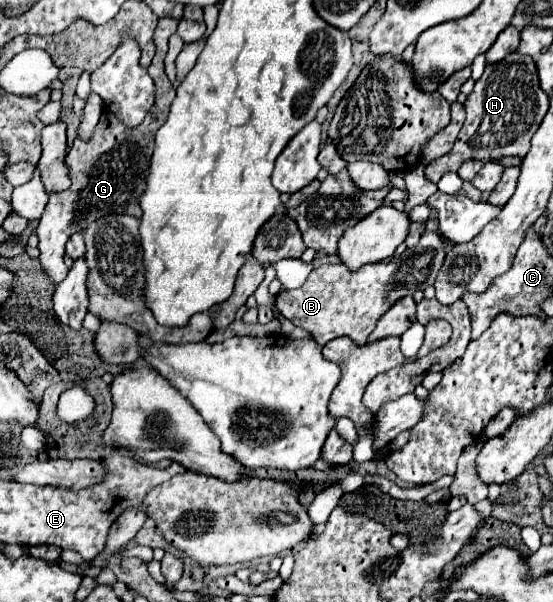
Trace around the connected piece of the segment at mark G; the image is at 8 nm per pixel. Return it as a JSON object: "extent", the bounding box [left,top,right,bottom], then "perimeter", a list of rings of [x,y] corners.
{"extent":[37,17,179,285],"perimeter":[[[161,17],[159,25],[155,29],[157,51],[147,69],[155,81],[155,105],[147,113],[145,123],[141,123],[135,129],[127,129],[117,117],[105,113],[105,115],[101,115],[101,121],[95,129],[91,141],[85,143],[85,141],[77,139],[67,153],[65,163],[69,165],[69,177],[73,179],[73,185],[63,193],[49,195],[49,203],[47,203],[45,213],[37,227],[39,253],[41,253],[39,261],[41,261],[41,267],[47,275],[47,279],[51,279],[53,285],[59,285],[67,275],[67,267],[63,263],[63,253],[65,253],[65,243],[69,241],[69,237],[75,231],[81,231],[91,221],[95,221],[103,215],[109,215],[109,213],[125,213],[125,215],[141,217],[139,197],[143,195],[145,181],[139,181],[139,171],[143,171],[141,177],[147,175],[149,159],[153,153],[151,151],[153,137],[155,137],[157,129],[165,123],[171,101],[175,99],[175,89],[165,75],[163,59],[167,53],[167,39],[169,39],[169,35],[173,35],[177,31],[177,23],[179,23],[179,19]]]}

